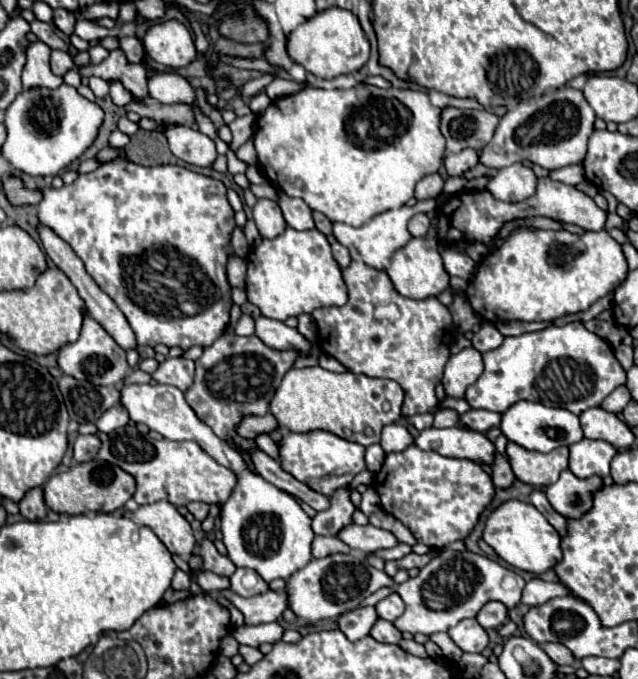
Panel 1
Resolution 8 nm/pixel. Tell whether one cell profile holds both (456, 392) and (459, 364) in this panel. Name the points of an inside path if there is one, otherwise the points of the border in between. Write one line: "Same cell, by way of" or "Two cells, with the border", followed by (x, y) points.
Same cell, by way of (455, 387)

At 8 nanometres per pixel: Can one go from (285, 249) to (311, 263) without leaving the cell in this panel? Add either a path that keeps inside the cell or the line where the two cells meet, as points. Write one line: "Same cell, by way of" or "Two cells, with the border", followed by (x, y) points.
Same cell, by way of (311, 262)

